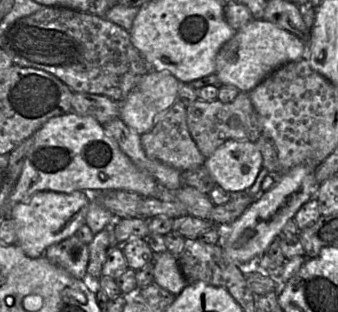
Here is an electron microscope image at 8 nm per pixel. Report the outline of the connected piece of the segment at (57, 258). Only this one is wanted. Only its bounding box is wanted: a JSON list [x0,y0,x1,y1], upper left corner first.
[44,235,89,280]

